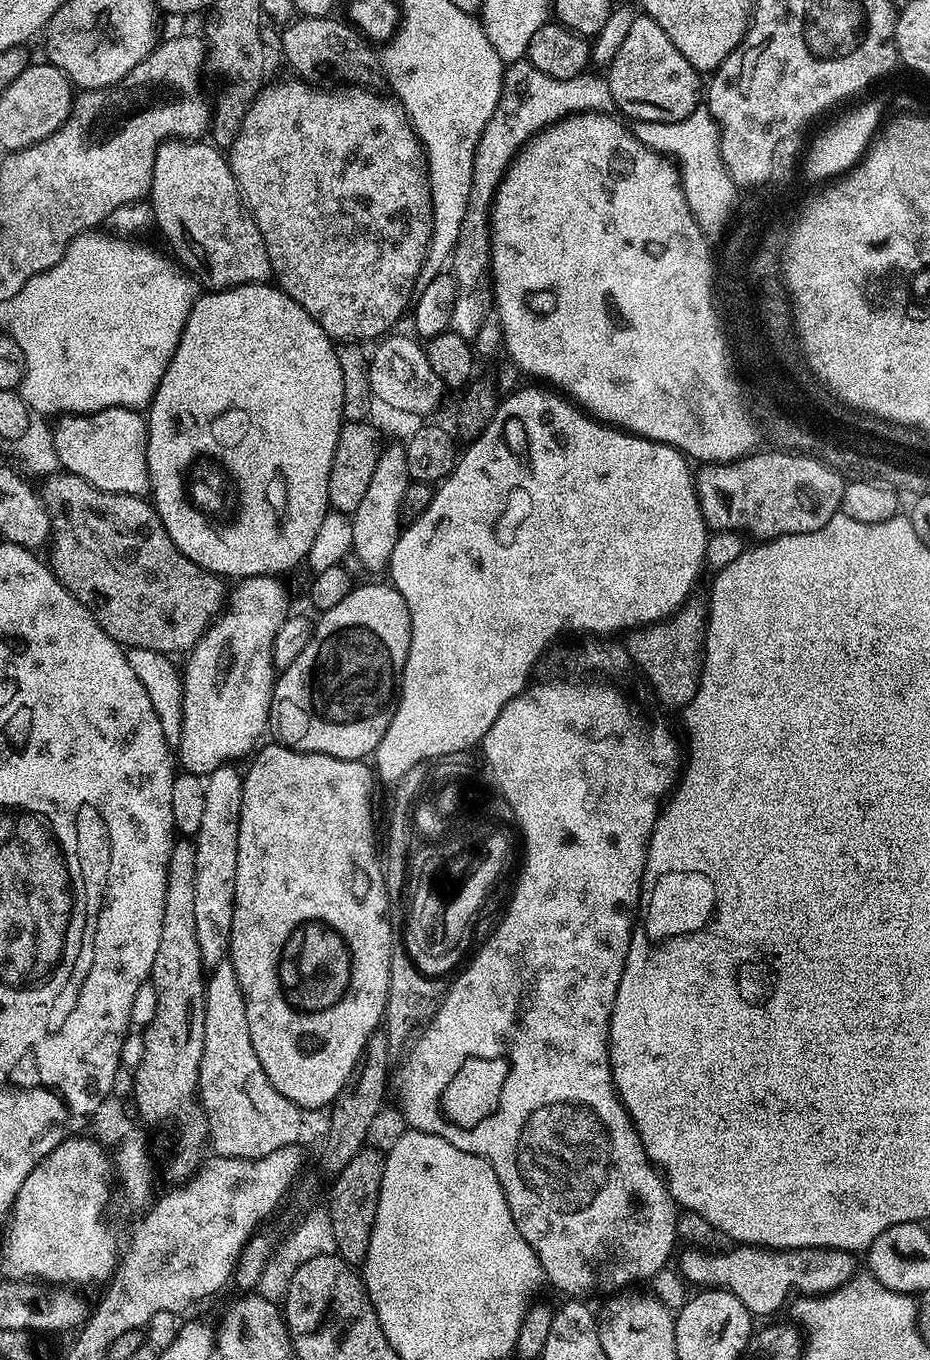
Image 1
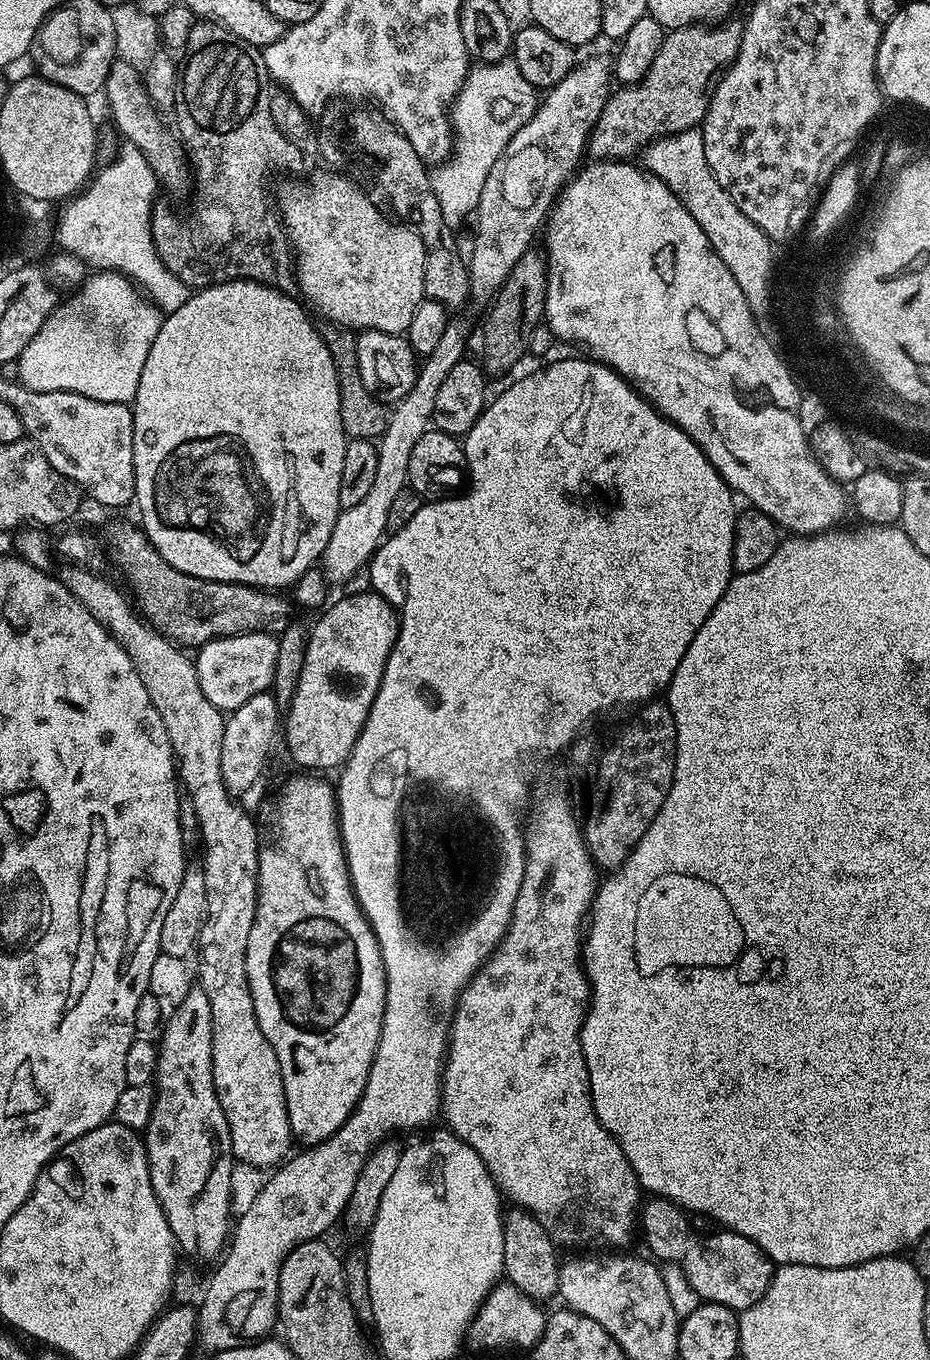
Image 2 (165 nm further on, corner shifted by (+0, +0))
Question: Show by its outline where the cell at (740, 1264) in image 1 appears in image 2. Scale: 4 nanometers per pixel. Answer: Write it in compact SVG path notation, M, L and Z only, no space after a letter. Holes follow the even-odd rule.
M717 1230L712 1235L693 1234L688 1239L688 1244L680 1250L678 1263L683 1268L690 1286L694 1286L694 1290L699 1294L701 1301L709 1304L721 1304L737 1310L754 1306L754 1302L758 1302L762 1298L762 1294L766 1294L774 1271L772 1260L753 1240L727 1230Z

